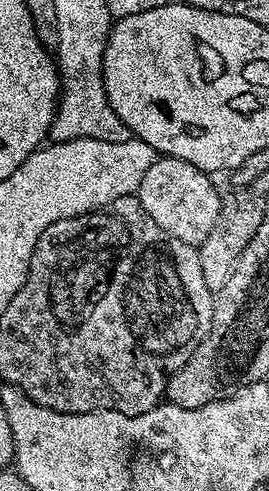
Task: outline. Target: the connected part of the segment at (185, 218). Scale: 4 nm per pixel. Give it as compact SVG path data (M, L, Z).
M159 155L152 166L148 166L144 178L140 178L136 195L148 218L152 218L152 222L156 222L164 234L172 234L172 238L180 238L180 242L197 246L208 238L212 225L216 223L216 214L220 214L222 196L210 180L213 179L192 166L192 162Z

